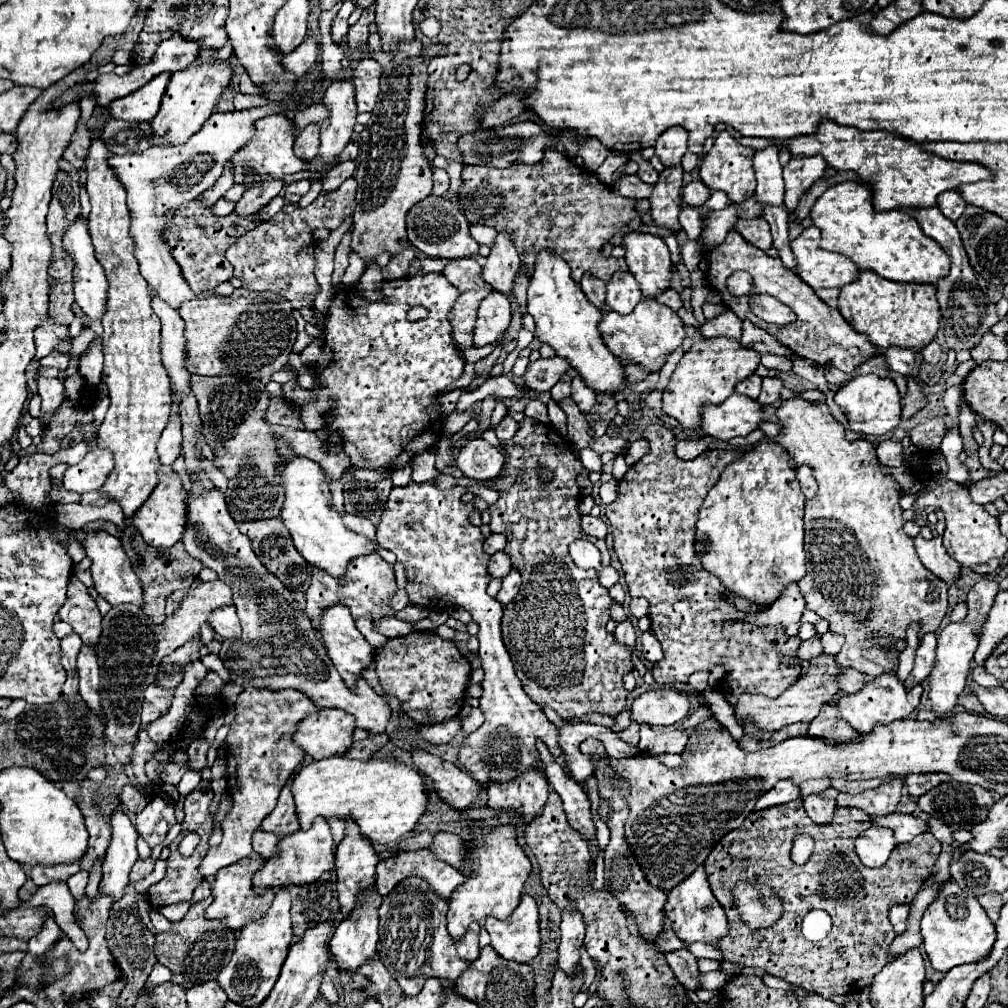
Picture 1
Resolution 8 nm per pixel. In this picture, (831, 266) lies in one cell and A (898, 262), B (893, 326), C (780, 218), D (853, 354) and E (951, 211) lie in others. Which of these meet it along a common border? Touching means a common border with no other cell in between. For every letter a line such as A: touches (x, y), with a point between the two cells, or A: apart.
A: touches (832, 250)
B: touches (851, 281)
C: touches (792, 255)
D: touches (803, 280)
E: apart

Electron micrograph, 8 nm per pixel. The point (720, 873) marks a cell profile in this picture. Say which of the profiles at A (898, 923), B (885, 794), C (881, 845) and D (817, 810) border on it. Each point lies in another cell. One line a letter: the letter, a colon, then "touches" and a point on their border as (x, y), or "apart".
A: touches (889, 919)
B: touches (856, 807)
C: touches (861, 860)
D: touches (814, 820)

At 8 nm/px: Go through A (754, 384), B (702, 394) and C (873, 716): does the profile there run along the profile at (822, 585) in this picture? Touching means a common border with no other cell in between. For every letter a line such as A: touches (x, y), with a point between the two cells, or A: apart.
A: apart
B: apart
C: touches (884, 672)

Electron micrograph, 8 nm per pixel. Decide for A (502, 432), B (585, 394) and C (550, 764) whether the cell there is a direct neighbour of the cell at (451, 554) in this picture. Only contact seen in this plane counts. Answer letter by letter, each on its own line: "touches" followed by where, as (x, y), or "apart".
A: apart
B: apart
C: touches (549, 750)

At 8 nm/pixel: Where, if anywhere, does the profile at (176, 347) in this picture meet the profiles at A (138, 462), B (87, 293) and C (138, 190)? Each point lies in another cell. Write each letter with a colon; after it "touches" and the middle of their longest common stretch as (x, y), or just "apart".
A: touches (160, 342)
B: apart
C: touches (165, 302)

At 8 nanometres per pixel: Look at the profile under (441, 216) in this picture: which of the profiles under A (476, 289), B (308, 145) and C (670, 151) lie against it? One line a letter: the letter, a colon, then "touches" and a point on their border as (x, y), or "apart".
A: touches (462, 257)
B: apart
C: apart

